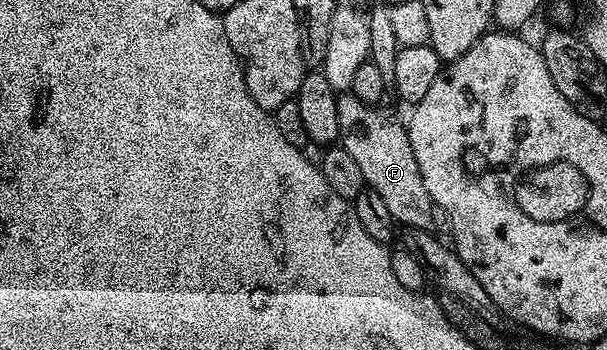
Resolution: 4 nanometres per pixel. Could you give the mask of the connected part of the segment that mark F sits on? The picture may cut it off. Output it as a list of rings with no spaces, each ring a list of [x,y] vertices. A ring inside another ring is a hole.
[[[350,92],[339,96],[337,122],[340,147],[356,159],[364,183],[381,196],[394,223],[403,224],[402,227],[411,230],[430,231],[434,227],[432,214],[435,207],[420,176],[420,167],[413,156],[406,127],[381,111],[381,108],[361,102]]]

